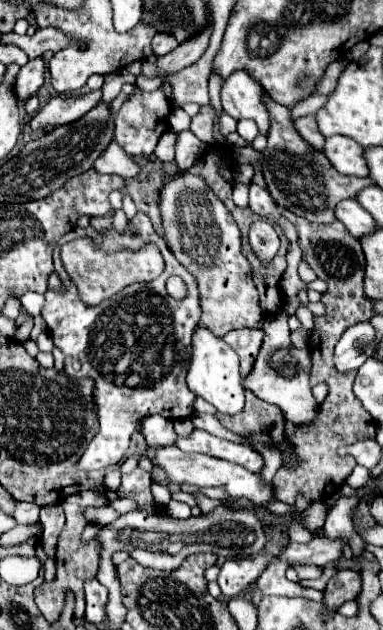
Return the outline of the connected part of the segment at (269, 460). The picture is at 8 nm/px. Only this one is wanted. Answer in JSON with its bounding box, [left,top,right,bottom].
[251,443,281,483]

